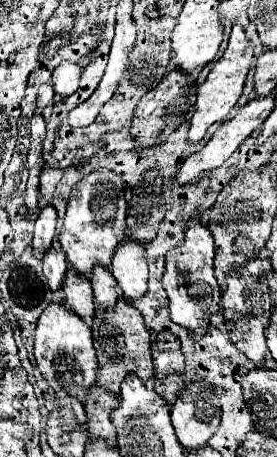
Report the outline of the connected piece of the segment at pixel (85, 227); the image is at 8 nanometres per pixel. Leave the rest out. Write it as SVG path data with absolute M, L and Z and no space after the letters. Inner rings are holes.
M93 171L73 187L59 235L59 243L67 255L71 269L75 269L85 279L89 279L91 271L97 265L111 269L111 255L115 253L115 247L125 241L125 213L127 203L123 197L123 183L113 171Z

